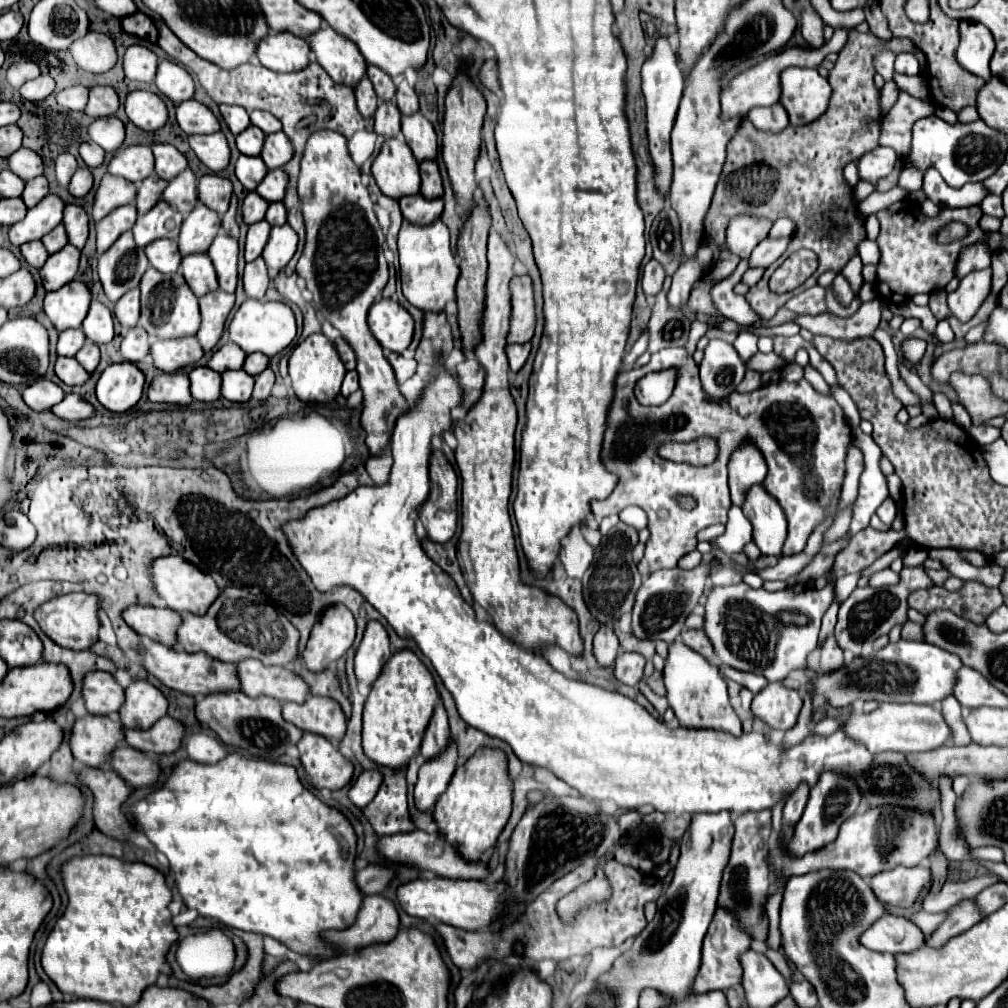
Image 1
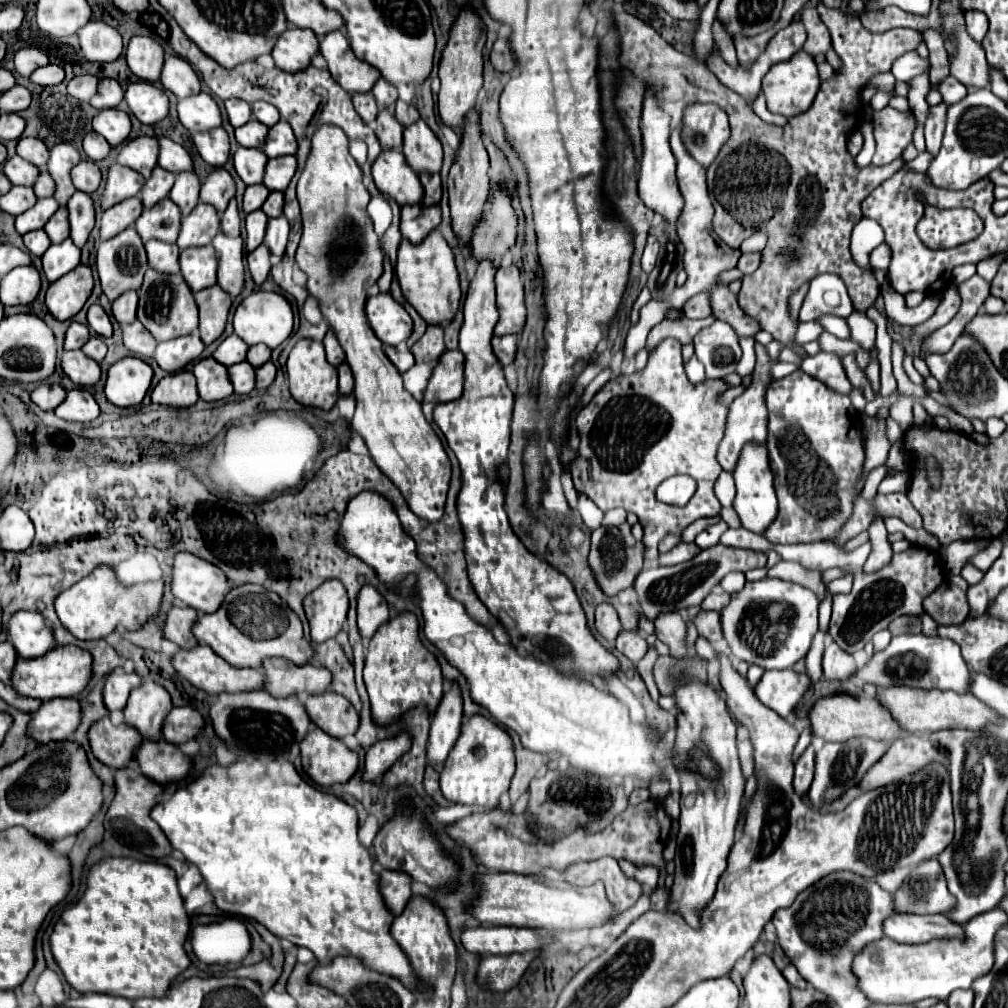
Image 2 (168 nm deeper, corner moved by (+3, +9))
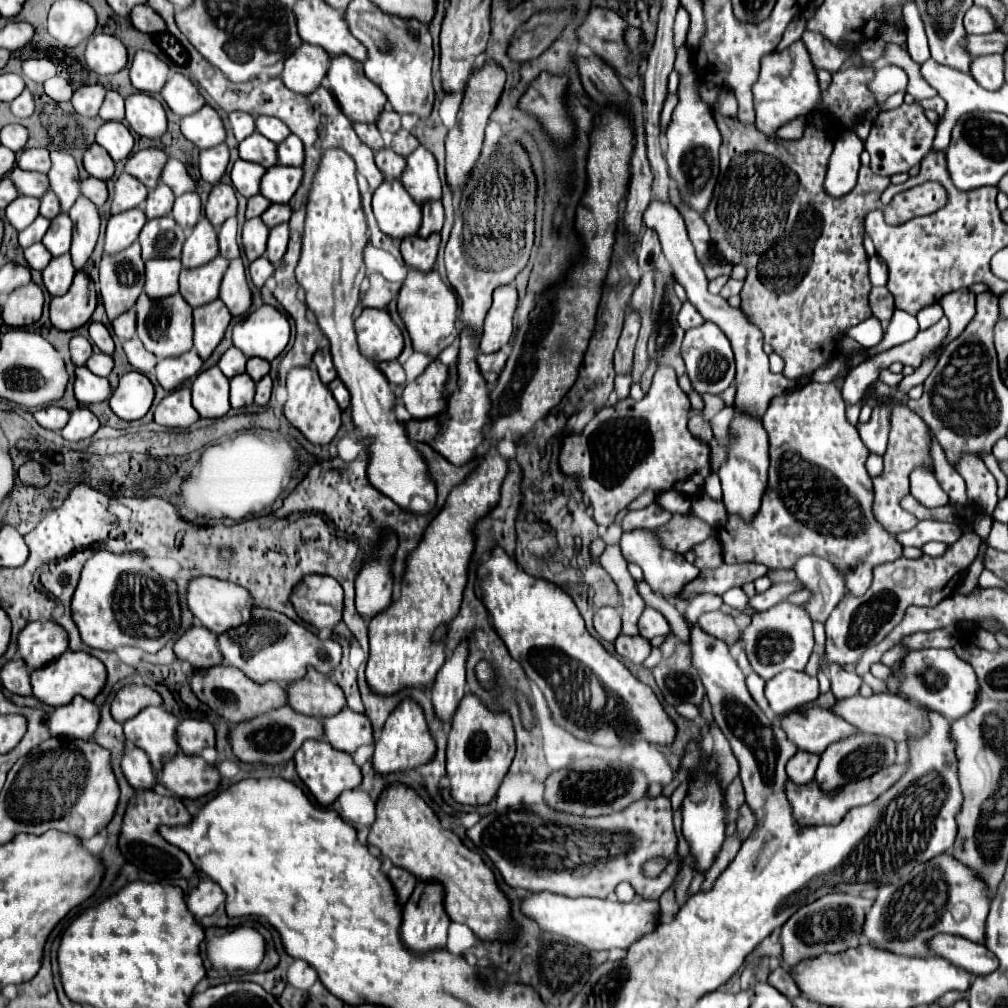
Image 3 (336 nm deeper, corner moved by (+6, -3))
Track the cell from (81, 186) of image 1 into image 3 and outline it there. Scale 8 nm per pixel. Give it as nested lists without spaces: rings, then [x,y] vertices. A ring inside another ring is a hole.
[[[89,177],[85,181],[81,181],[81,193],[91,199],[97,207],[101,207],[107,201],[107,185],[105,181],[99,181],[95,177]]]

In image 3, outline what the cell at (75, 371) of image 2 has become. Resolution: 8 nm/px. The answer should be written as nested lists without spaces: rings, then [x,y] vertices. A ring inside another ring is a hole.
[[[77,367],[77,371],[75,371],[75,397],[83,405],[107,401],[111,397],[111,385],[105,377],[93,375],[87,367]]]

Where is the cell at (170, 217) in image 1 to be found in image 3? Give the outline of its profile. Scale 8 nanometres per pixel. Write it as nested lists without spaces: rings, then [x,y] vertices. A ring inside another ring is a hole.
[[[169,215],[151,219],[145,223],[139,235],[139,243],[143,247],[143,261],[181,257],[183,241],[185,233],[175,223],[175,219],[171,219]]]

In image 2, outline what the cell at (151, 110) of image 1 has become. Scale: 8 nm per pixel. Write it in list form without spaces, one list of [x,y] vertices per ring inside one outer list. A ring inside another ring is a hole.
[[[148,81],[130,83],[126,89],[126,103],[136,119],[146,125],[154,125],[168,115],[166,93]]]

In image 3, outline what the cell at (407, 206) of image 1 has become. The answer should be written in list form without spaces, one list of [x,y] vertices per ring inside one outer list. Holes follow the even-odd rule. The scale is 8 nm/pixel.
[[[429,235],[427,239],[421,237],[407,237],[401,241],[401,255],[407,267],[419,269],[419,271],[431,271],[437,259],[439,249],[439,235]]]

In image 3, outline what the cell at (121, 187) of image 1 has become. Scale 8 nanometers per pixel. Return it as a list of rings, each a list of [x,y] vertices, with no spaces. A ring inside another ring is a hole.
[[[121,173],[119,179],[115,181],[111,213],[115,215],[115,213],[123,213],[127,209],[135,209],[145,199],[147,199],[147,187],[143,187],[143,183],[139,183],[139,179],[135,179],[133,175]]]

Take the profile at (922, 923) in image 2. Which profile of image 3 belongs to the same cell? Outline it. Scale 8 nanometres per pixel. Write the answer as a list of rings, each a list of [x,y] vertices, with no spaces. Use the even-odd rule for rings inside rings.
[[[935,935],[929,941],[929,947],[939,957],[963,967],[971,975],[989,975],[997,969],[995,955],[983,943],[975,943],[959,935]]]

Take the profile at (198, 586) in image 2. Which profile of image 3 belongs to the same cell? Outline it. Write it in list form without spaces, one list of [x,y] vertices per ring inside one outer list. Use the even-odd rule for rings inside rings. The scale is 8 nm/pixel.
[[[197,577],[189,583],[187,605],[193,611],[193,615],[199,619],[199,623],[215,635],[221,635],[223,631],[229,631],[229,629],[237,629],[243,623],[249,623],[251,611],[253,611],[253,601],[247,589],[239,587],[237,583],[221,581],[213,577]]]

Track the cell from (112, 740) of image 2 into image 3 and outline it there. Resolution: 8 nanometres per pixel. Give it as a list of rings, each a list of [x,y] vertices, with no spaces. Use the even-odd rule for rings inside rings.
[[[133,747],[133,749],[125,749],[125,755],[123,755],[123,773],[127,777],[127,781],[137,789],[137,791],[149,791],[153,789],[155,785],[159,785],[157,781],[157,775],[153,773],[153,767],[147,759],[147,755]]]

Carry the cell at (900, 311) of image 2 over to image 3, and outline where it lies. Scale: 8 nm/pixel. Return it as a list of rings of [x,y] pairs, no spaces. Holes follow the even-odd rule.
[[[937,303],[933,307],[925,307],[923,311],[917,313],[917,321],[919,321],[921,329],[927,329],[927,327],[935,325],[941,317],[943,317],[943,309]]]

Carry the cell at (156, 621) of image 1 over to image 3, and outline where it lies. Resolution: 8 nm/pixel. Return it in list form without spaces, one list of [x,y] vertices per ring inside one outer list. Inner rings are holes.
[[[191,627],[175,643],[175,655],[183,661],[189,661],[195,669],[207,669],[221,665],[221,651],[217,647],[217,637],[205,627]]]

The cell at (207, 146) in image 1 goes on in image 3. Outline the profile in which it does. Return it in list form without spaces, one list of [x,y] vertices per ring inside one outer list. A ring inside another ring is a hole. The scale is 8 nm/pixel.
[[[225,143],[201,151],[199,169],[201,169],[203,181],[207,181],[211,185],[219,183],[219,179],[223,177],[225,169],[227,169],[227,163],[229,163],[229,149]]]

